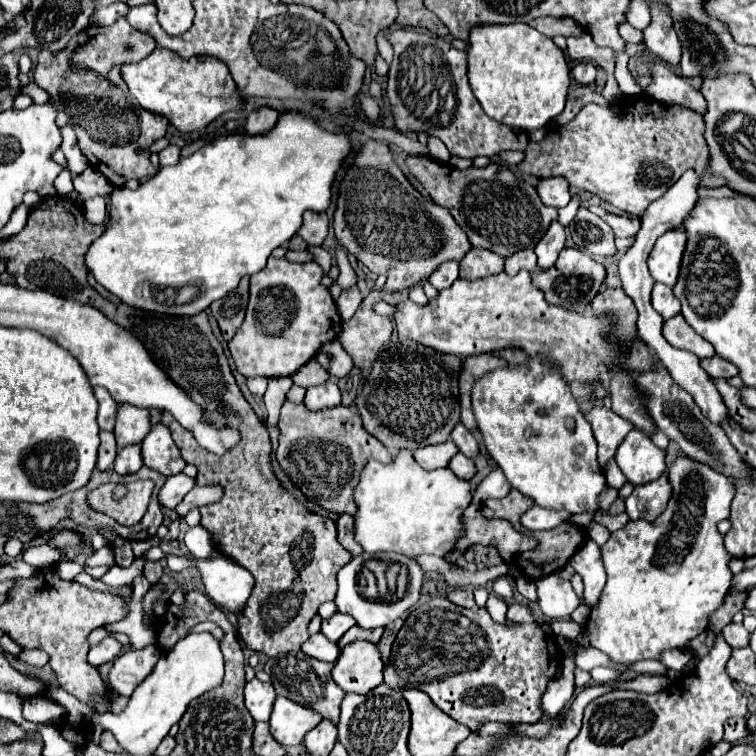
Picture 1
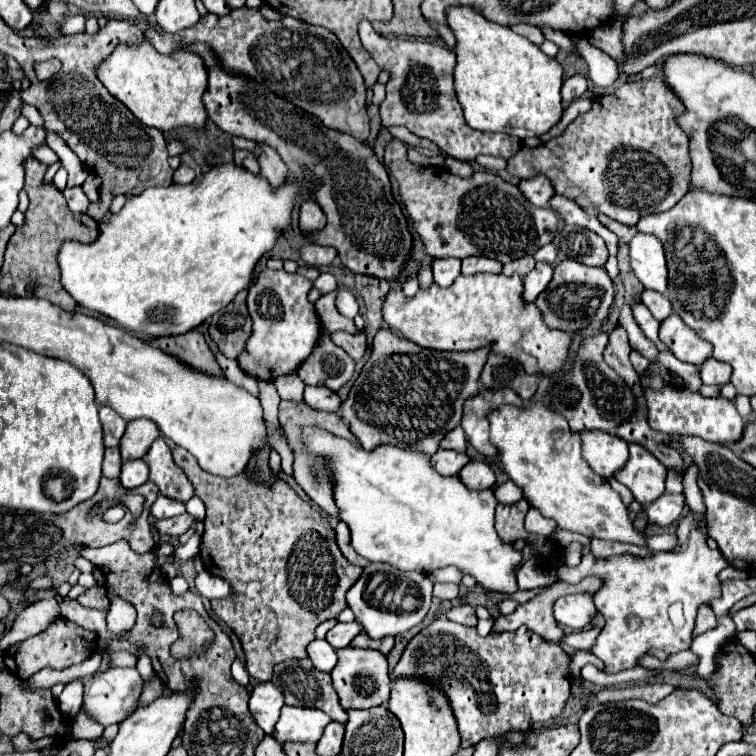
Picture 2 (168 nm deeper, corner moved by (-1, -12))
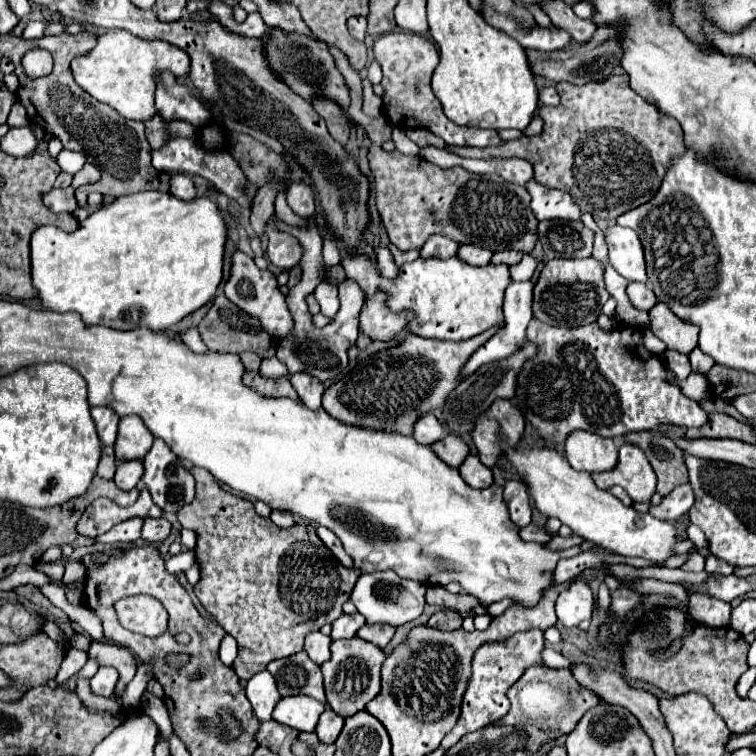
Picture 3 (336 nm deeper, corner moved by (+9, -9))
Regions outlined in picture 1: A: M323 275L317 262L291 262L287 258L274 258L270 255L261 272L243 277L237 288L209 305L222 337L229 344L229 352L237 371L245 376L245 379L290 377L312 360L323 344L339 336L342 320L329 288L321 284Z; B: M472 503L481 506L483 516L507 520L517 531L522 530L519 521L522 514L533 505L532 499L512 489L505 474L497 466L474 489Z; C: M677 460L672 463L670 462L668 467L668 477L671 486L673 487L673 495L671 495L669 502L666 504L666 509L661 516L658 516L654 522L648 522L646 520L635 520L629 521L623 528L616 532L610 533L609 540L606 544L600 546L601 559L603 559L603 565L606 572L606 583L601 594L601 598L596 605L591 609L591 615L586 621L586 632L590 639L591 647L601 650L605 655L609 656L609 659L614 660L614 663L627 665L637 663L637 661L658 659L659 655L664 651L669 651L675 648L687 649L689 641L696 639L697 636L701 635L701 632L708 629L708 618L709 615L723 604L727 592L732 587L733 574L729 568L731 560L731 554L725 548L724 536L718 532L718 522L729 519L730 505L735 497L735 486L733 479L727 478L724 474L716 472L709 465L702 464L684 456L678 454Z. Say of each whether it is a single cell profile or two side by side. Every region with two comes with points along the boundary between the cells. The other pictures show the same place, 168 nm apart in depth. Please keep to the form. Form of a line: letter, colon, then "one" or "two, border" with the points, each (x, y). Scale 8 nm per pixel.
A: two, border (250, 277), (249, 294), (243, 321), (228, 343)
B: two, border (512, 489), (500, 498), (487, 499), (481, 506)
C: one

